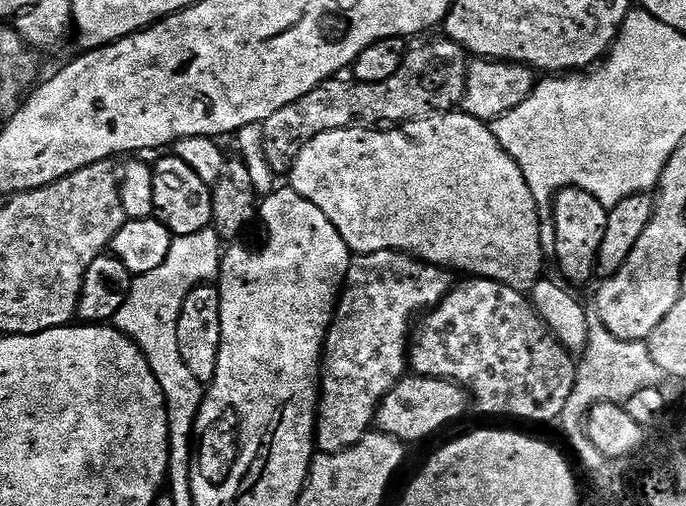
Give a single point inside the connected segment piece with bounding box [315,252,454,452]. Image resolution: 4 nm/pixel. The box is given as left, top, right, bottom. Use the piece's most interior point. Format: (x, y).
(365, 355)

